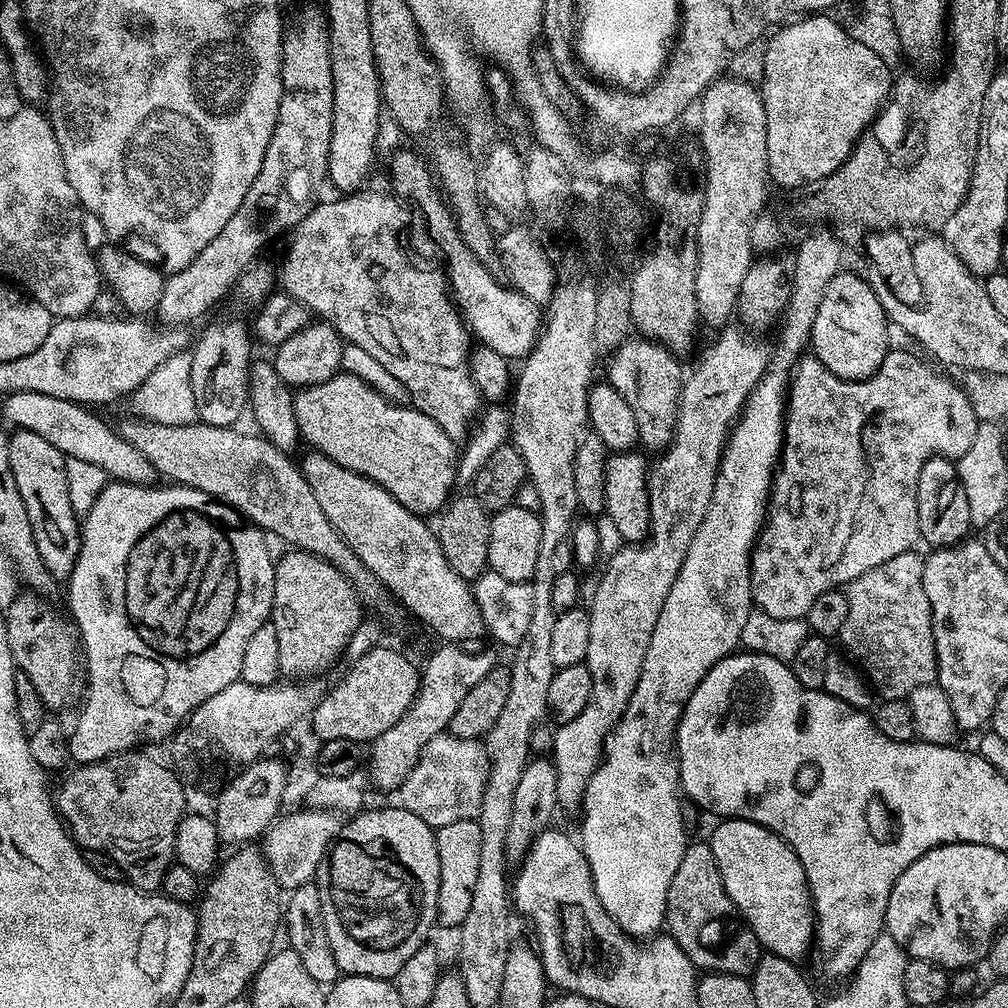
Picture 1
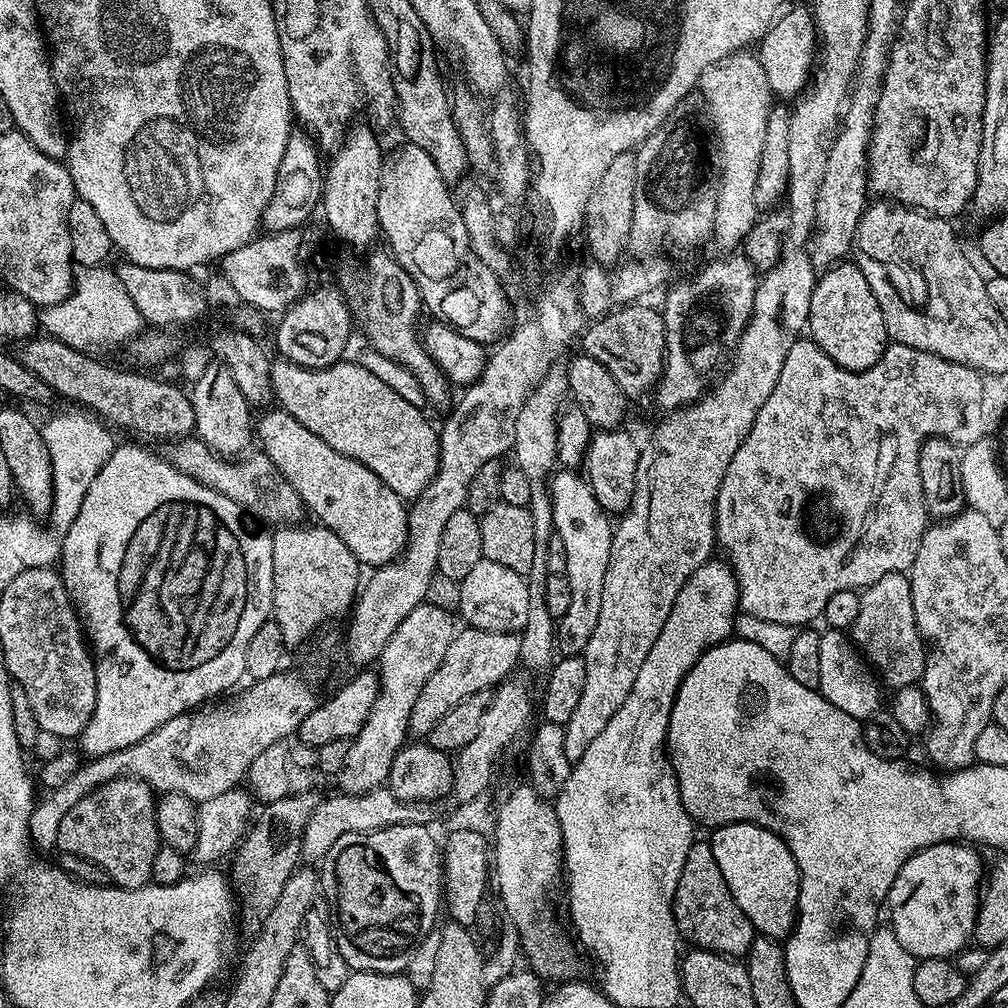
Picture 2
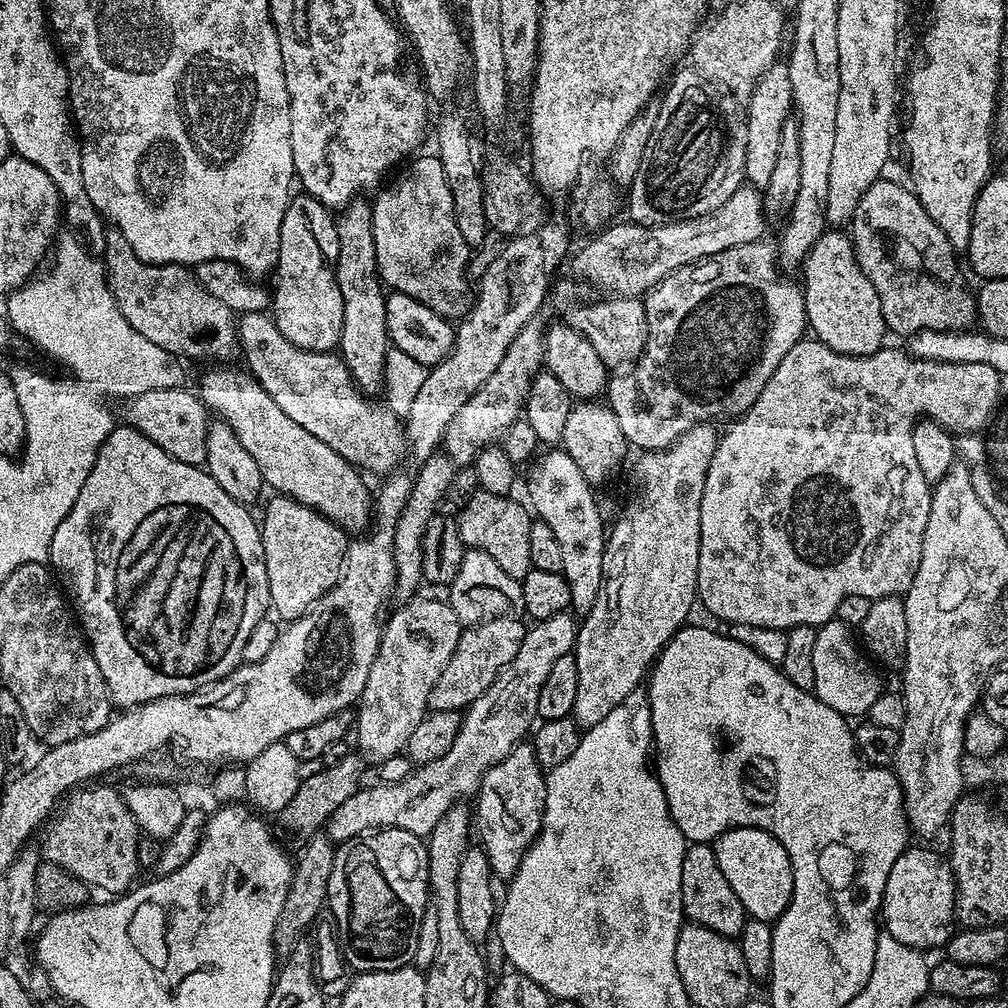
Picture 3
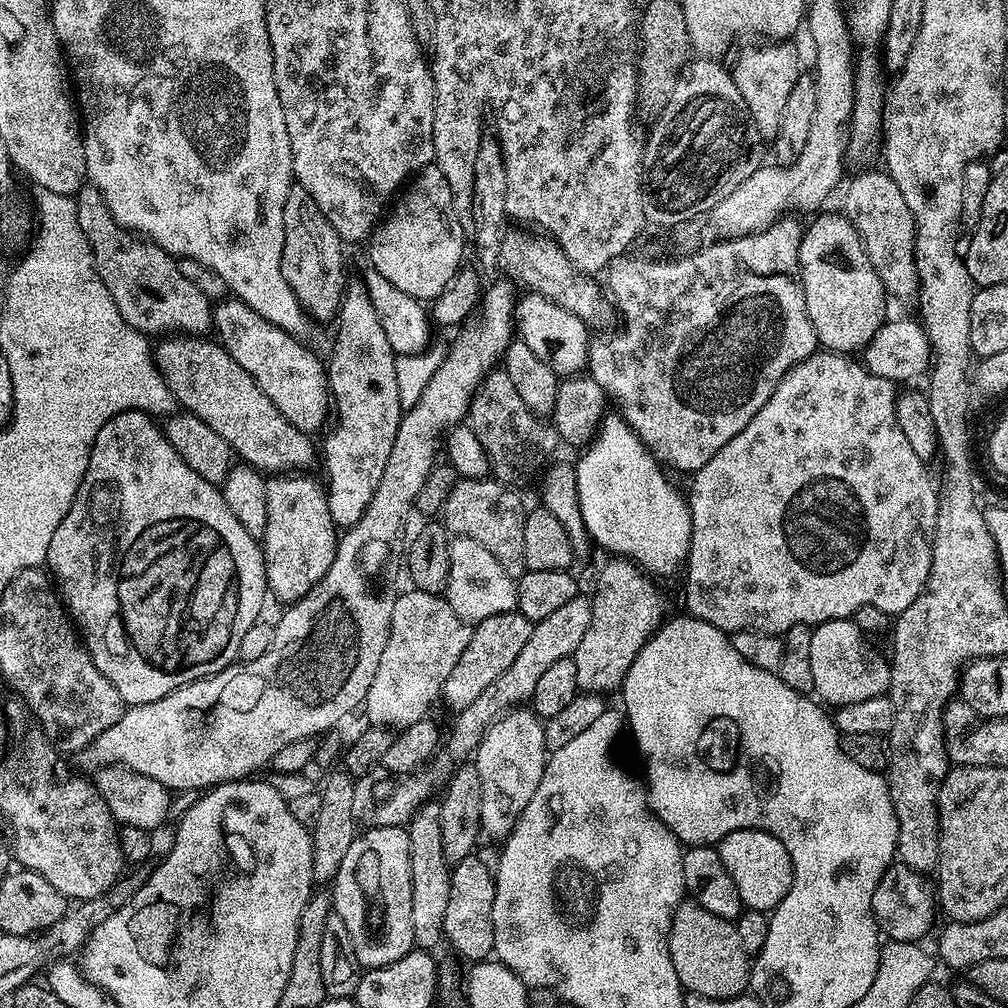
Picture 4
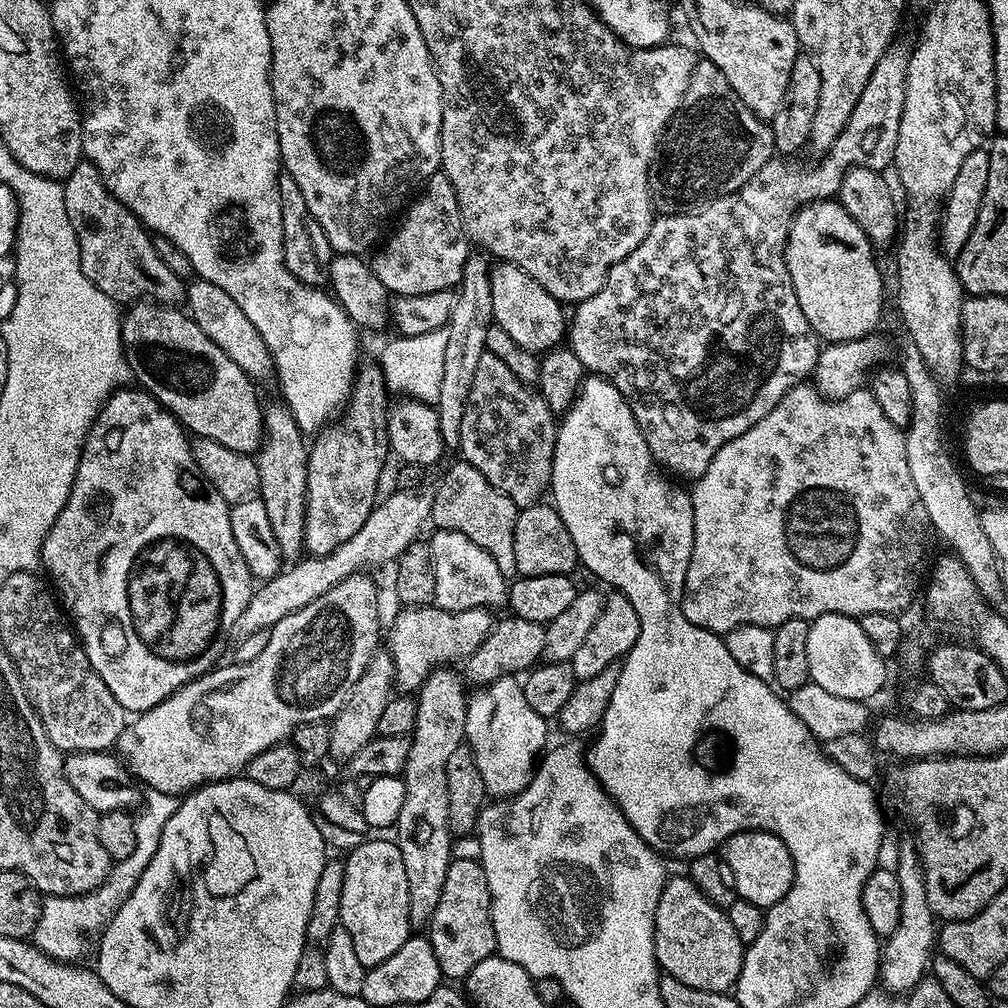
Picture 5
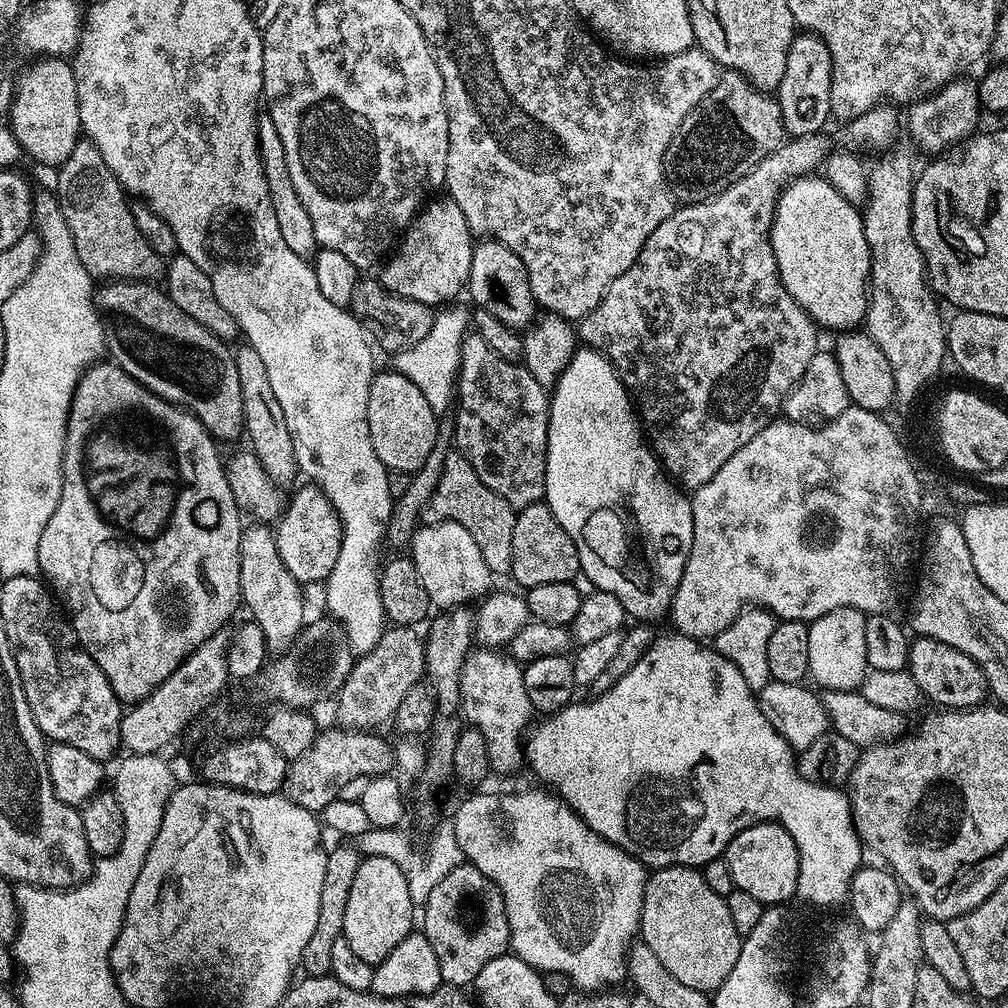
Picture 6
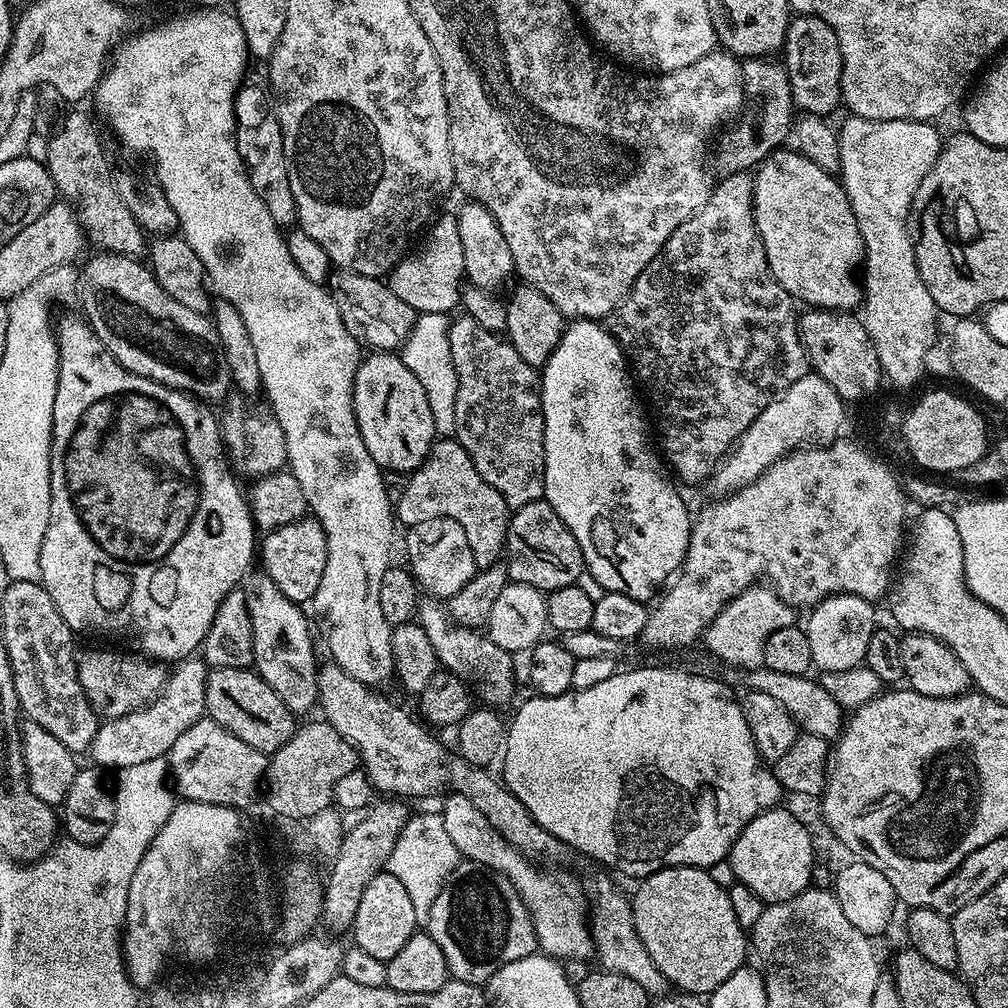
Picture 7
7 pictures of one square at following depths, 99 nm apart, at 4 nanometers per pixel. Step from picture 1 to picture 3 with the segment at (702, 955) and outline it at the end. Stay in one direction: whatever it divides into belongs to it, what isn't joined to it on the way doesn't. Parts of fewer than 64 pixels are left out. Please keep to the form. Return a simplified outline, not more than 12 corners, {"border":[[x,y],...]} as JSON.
{"border":[[711,843],[682,858],[685,917],[739,937],[746,919]]}

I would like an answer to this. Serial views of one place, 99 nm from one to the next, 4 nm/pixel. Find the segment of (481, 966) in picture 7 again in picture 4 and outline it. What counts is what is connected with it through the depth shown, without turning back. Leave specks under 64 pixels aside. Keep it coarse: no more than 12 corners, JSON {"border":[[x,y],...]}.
{"border":[[475,854],[451,865],[444,940],[467,962],[494,946],[496,880]]}

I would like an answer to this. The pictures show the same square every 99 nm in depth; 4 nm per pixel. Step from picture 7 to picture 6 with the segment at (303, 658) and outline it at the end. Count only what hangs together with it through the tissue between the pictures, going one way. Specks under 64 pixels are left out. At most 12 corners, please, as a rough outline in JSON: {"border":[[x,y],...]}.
{"border":[[241,531],[243,607],[272,654],[304,631],[305,589],[278,555],[275,531]]}

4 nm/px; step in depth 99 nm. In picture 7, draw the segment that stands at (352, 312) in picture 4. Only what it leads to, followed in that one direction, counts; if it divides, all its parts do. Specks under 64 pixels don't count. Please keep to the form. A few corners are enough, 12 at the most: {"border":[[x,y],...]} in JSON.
{"border":[[314,518],[263,537],[263,573],[307,605],[326,570],[326,534]]}

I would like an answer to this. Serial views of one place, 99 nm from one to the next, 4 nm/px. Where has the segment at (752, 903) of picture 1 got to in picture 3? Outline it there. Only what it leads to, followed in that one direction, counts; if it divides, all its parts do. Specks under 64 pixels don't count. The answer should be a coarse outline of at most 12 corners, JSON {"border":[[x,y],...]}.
{"border":[[757,828],[714,841],[753,920],[777,920],[794,886],[782,842]]}

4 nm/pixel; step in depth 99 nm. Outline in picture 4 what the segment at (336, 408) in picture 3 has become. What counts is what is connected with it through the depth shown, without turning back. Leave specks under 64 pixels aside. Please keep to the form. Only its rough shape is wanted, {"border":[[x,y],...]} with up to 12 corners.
{"border":[[250,306],[213,307],[215,339],[293,426],[330,416],[326,368]]}

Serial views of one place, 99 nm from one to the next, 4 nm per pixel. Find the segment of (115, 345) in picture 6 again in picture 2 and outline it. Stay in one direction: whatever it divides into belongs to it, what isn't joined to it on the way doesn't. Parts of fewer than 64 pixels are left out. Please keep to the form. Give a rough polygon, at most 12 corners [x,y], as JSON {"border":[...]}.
{"border":[[276,406],[254,436],[361,565],[389,564],[406,501]]}

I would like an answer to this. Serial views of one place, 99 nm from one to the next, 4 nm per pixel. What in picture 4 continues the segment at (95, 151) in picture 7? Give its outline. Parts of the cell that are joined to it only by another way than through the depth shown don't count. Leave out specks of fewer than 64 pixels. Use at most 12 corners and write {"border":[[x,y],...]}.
{"border":[[74,199],[98,278],[134,331],[204,334],[213,301],[121,226]]}

